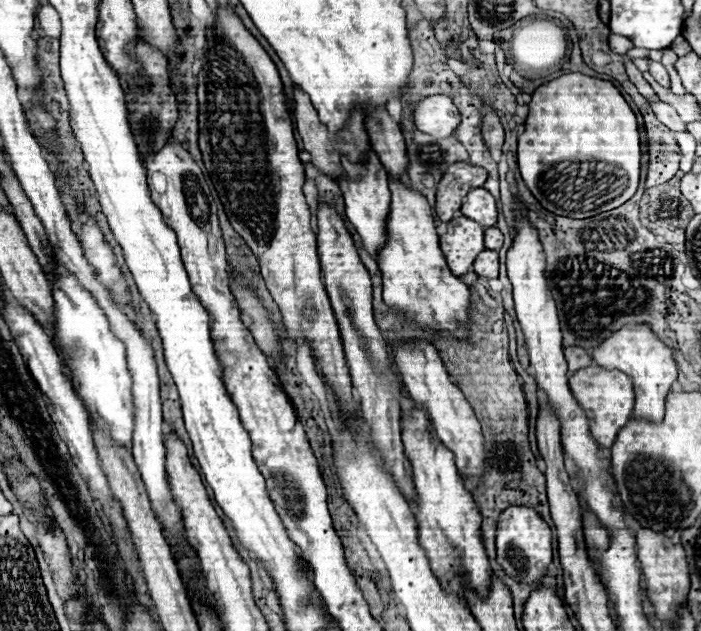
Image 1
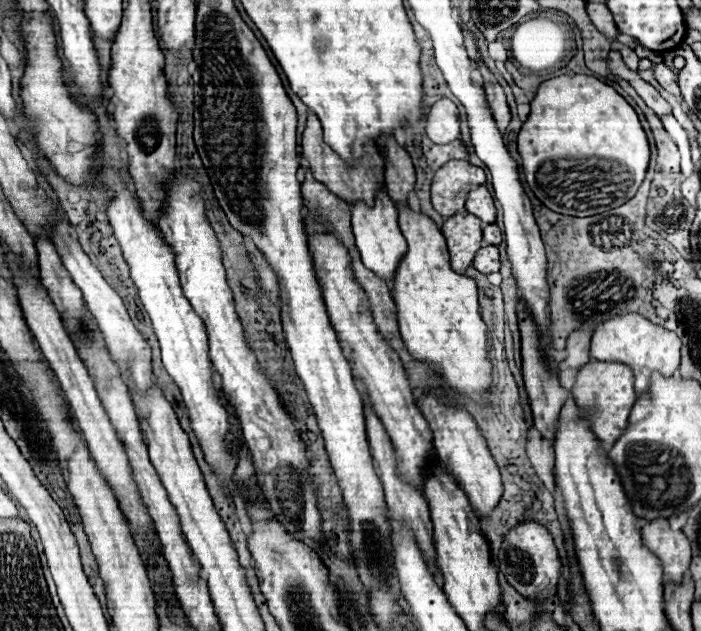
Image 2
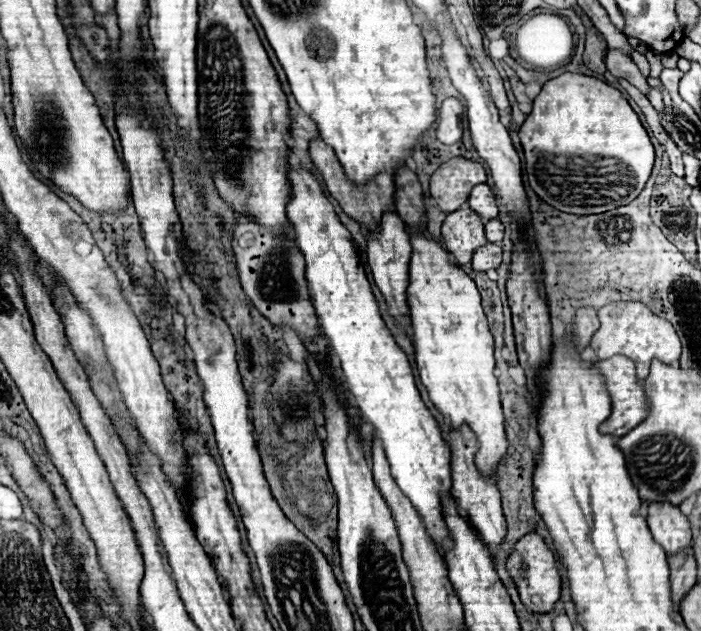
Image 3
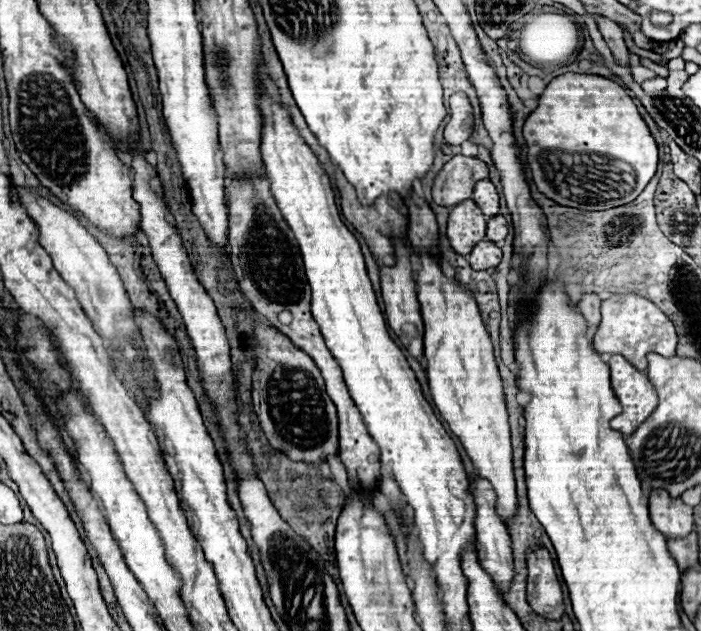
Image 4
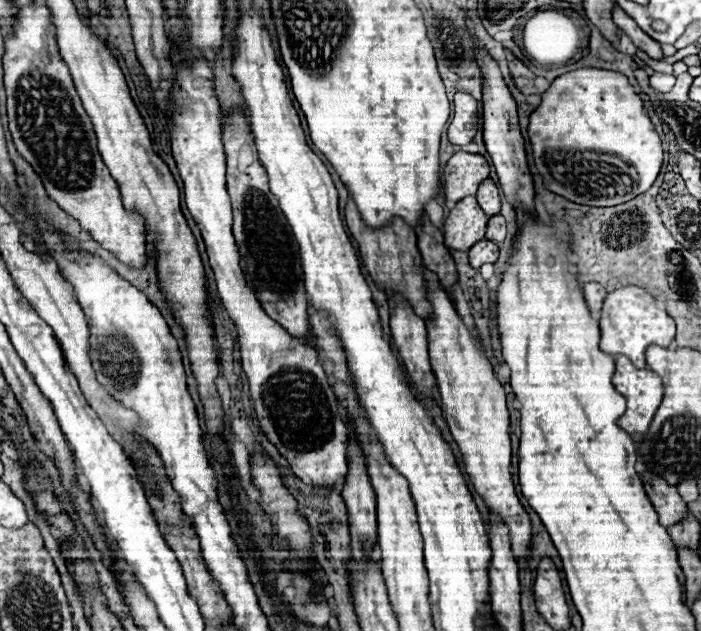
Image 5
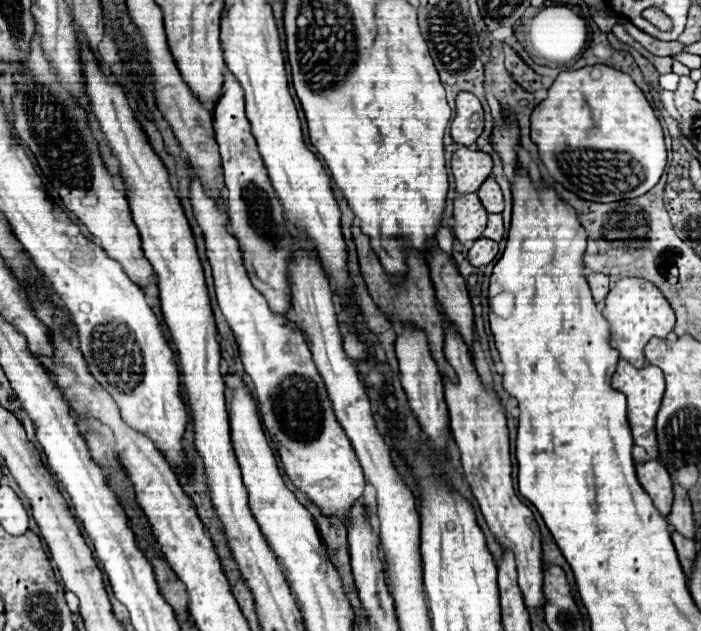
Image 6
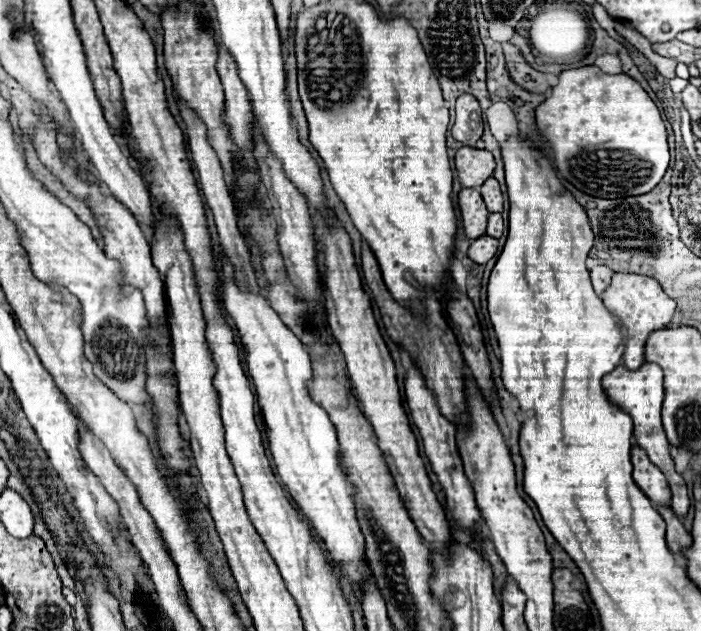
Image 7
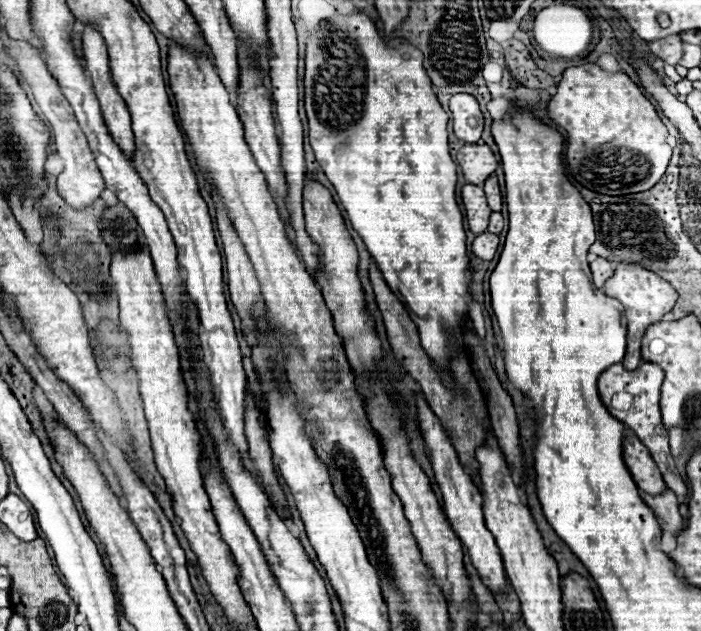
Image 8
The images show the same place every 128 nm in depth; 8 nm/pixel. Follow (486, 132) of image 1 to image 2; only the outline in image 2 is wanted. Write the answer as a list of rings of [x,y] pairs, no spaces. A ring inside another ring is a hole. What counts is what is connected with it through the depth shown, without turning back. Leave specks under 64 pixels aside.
[[[476,60],[478,66],[480,66],[480,72],[484,76],[484,90],[486,90],[486,100],[488,100],[488,106],[490,106],[490,112],[492,112],[492,118],[496,120],[496,126],[500,130],[500,134],[504,134],[508,122],[510,122],[510,110],[508,110],[508,104],[506,104],[506,96],[504,96],[504,90],[502,86],[496,82],[494,74],[480,62]]]

